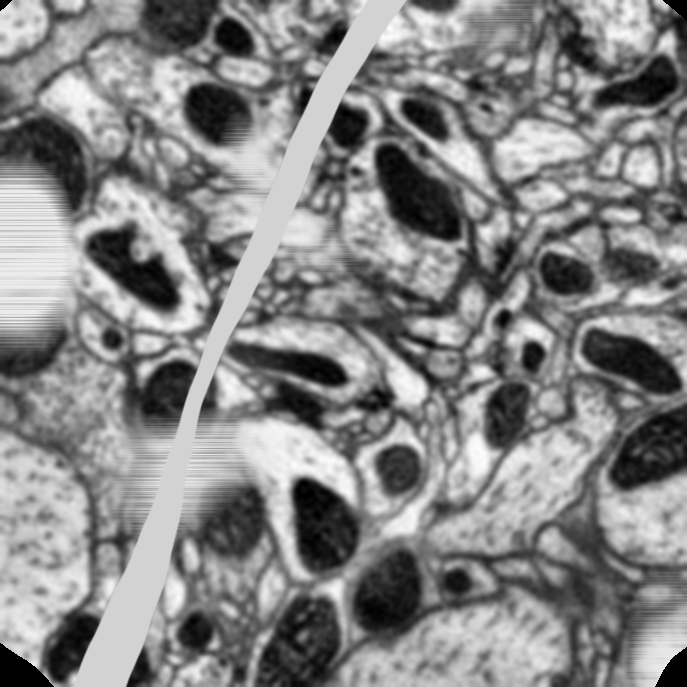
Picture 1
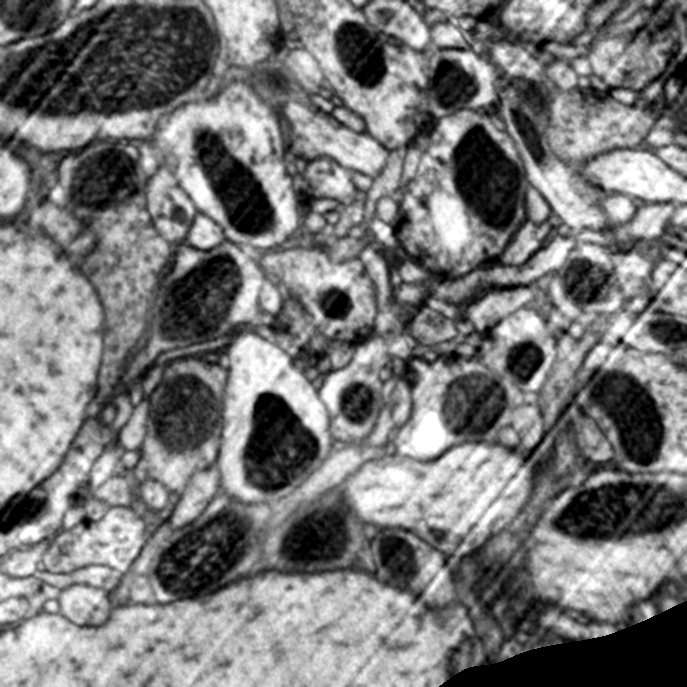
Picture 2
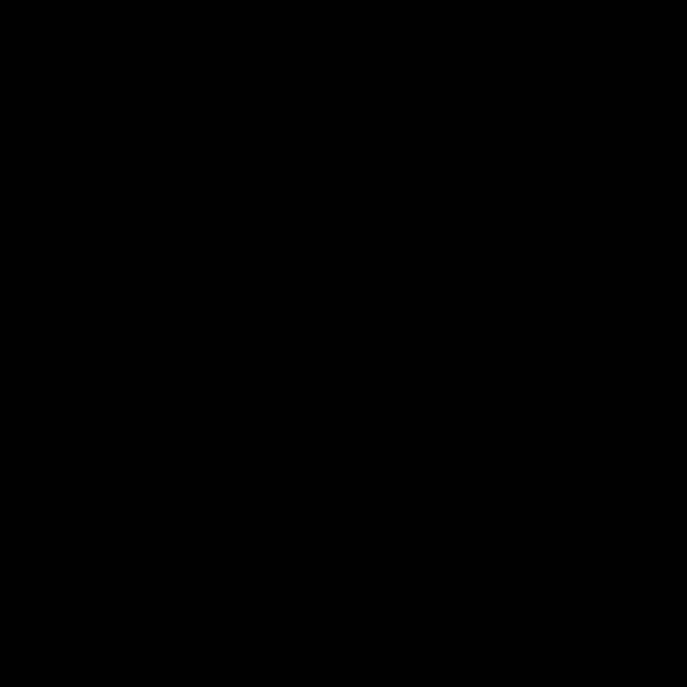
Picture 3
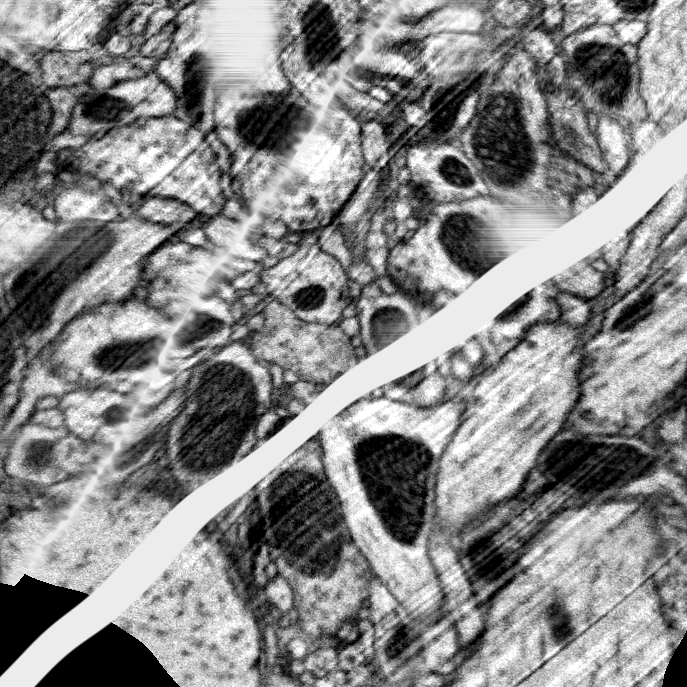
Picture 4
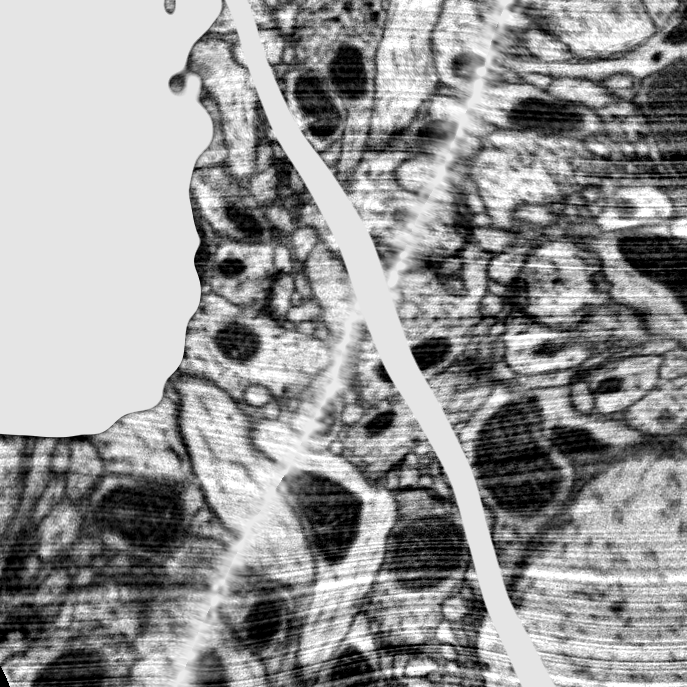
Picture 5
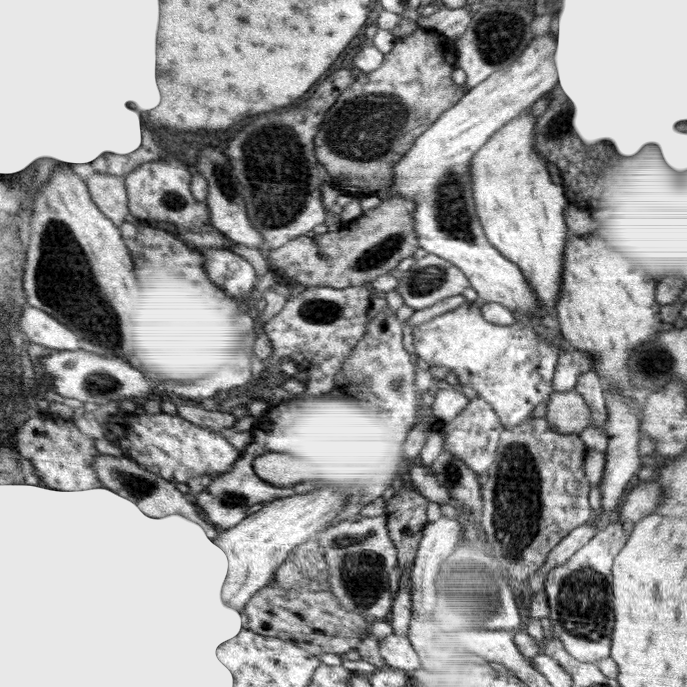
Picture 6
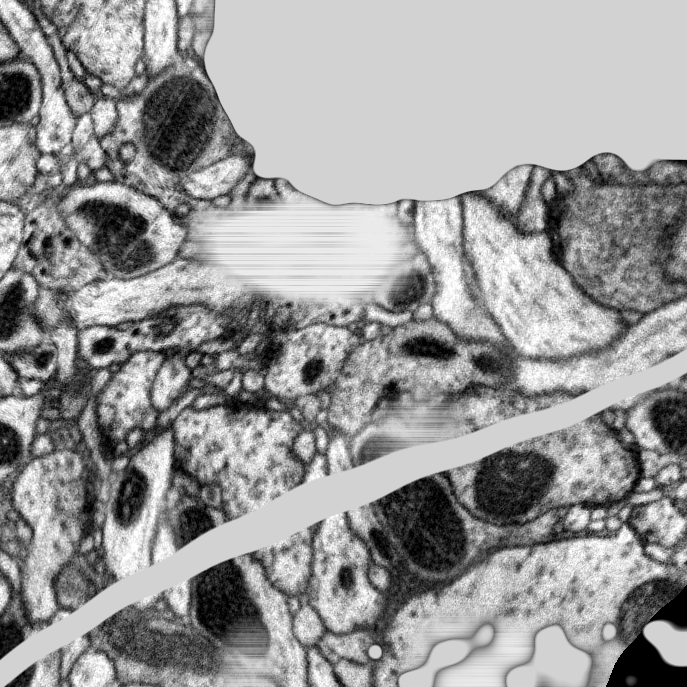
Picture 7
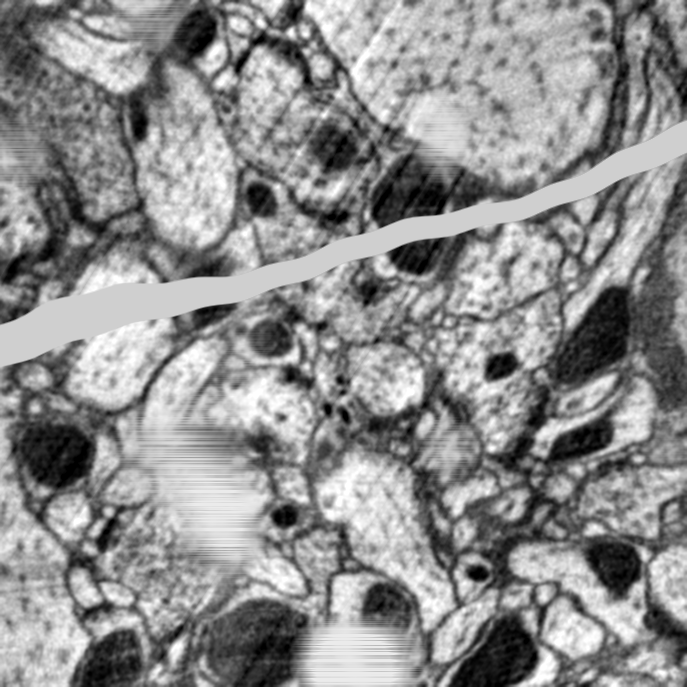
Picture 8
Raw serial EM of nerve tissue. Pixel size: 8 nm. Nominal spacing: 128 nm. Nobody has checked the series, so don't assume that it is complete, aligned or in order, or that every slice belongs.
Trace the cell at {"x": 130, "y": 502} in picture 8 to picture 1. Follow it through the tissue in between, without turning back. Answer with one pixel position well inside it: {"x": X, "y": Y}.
{"x": 551, "y": 399}

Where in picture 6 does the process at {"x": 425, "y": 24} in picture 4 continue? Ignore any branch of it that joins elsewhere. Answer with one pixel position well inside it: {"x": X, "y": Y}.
{"x": 501, "y": 647}

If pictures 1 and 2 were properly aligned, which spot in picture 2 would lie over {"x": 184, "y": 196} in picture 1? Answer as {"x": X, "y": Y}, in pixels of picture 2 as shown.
{"x": 302, "y": 115}

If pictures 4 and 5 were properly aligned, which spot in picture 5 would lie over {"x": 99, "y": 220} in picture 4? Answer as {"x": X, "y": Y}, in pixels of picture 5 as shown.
{"x": 625, "y": 226}

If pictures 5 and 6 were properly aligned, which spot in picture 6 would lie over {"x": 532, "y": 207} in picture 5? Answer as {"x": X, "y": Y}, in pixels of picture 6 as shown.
{"x": 185, "y": 414}

